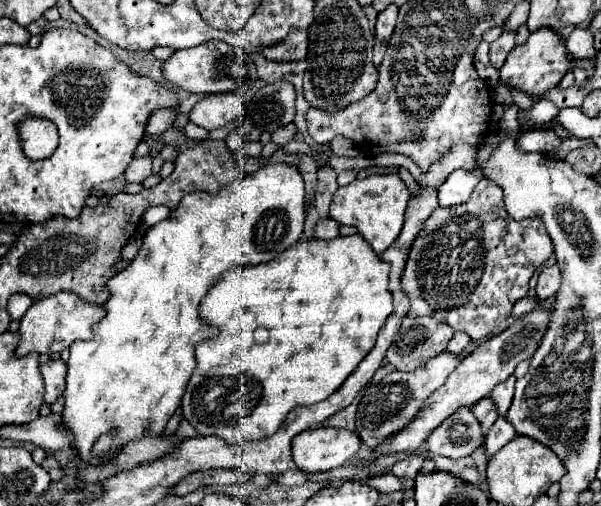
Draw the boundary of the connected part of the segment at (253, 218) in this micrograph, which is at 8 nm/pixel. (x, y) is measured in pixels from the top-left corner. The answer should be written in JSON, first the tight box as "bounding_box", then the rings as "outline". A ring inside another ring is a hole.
{"bounding_box":[62,164,306,466],"outline":[[[270,164],[228,184],[218,194],[186,194],[166,220],[146,232],[138,256],[106,286],[110,290],[110,300],[104,304],[108,314],[92,328],[94,338],[70,346],[62,424],[70,430],[74,438],[72,450],[82,462],[90,466],[106,464],[116,458],[128,442],[144,438],[144,434],[164,432],[170,416],[180,406],[186,384],[196,368],[194,348],[202,340],[216,336],[216,330],[200,322],[200,300],[226,270],[272,260],[300,240],[306,218],[304,194],[304,180],[296,166]],[[208,202],[214,202],[214,206],[208,208]],[[112,430],[116,430],[116,436],[108,454],[94,456],[94,442]]]}

